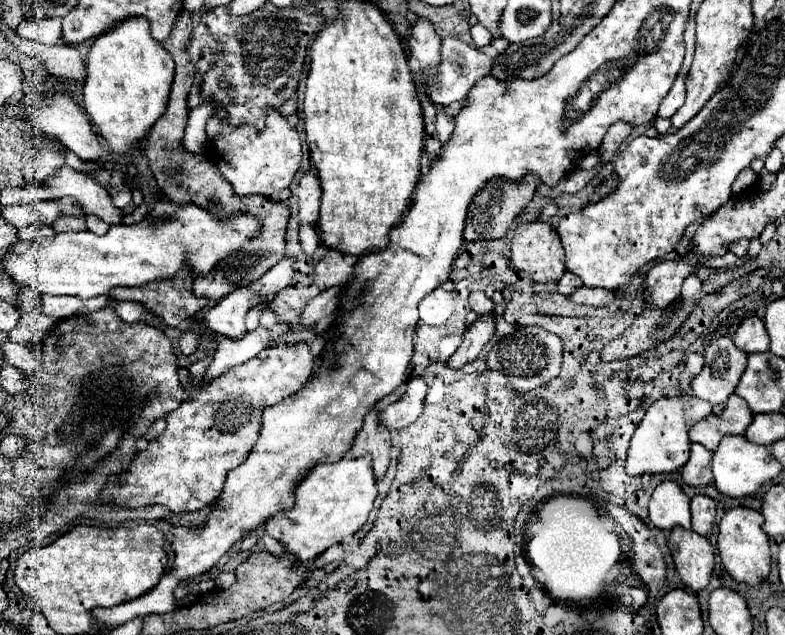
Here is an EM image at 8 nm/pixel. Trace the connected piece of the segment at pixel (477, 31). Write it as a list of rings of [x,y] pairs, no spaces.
[[[476,23],[476,25],[472,27],[472,39],[474,39],[476,47],[486,47],[494,37],[490,35],[490,31],[488,31],[484,25]]]

